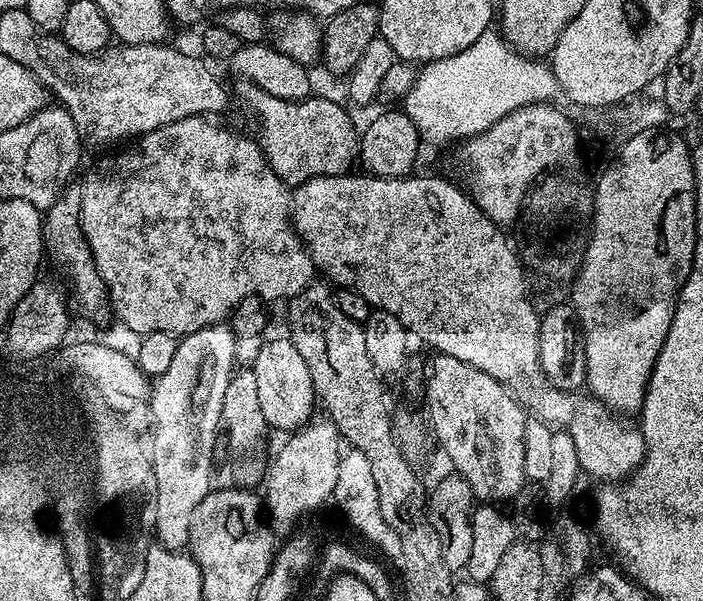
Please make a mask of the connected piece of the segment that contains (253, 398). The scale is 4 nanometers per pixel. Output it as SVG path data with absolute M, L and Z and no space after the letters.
M244 366L244 369L241 367L232 373L230 386L226 386L226 398L222 398L221 418L226 429L226 438L228 434L229 442L236 447L232 452L231 483L237 488L255 489L266 476L266 465L270 460L270 429L262 414L262 406L258 402L258 385L251 367Z

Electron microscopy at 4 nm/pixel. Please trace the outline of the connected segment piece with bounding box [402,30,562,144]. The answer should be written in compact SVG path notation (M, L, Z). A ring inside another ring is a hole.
M489 30L458 54L450 58L432 60L415 73L415 80L410 90L402 99L402 111L408 115L410 122L420 131L421 141L432 144L444 144L447 140L459 141L461 138L485 132L494 122L506 118L514 110L527 104L546 104L561 99L562 93L554 78L551 67L543 59L520 55L499 31Z

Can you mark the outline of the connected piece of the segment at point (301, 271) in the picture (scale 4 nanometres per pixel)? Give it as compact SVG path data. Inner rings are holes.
M191 116L178 122L170 122L158 130L150 130L135 142L119 150L109 151L112 152L109 156L102 157L96 168L85 174L84 185L79 185L78 188L80 225L84 230L88 249L92 251L98 274L104 283L111 311L116 311L115 319L119 323L130 326L130 330L134 330L140 337L155 332L165 332L177 338L188 336L191 332L202 330L204 327L227 321L232 309L247 296L258 296L265 302L287 301L313 283L315 276L312 275L317 275L318 272L307 248L292 226L289 189L266 162L259 143L255 139L247 140L246 137L239 136L228 128L219 128L210 121L211 119L202 116Z

